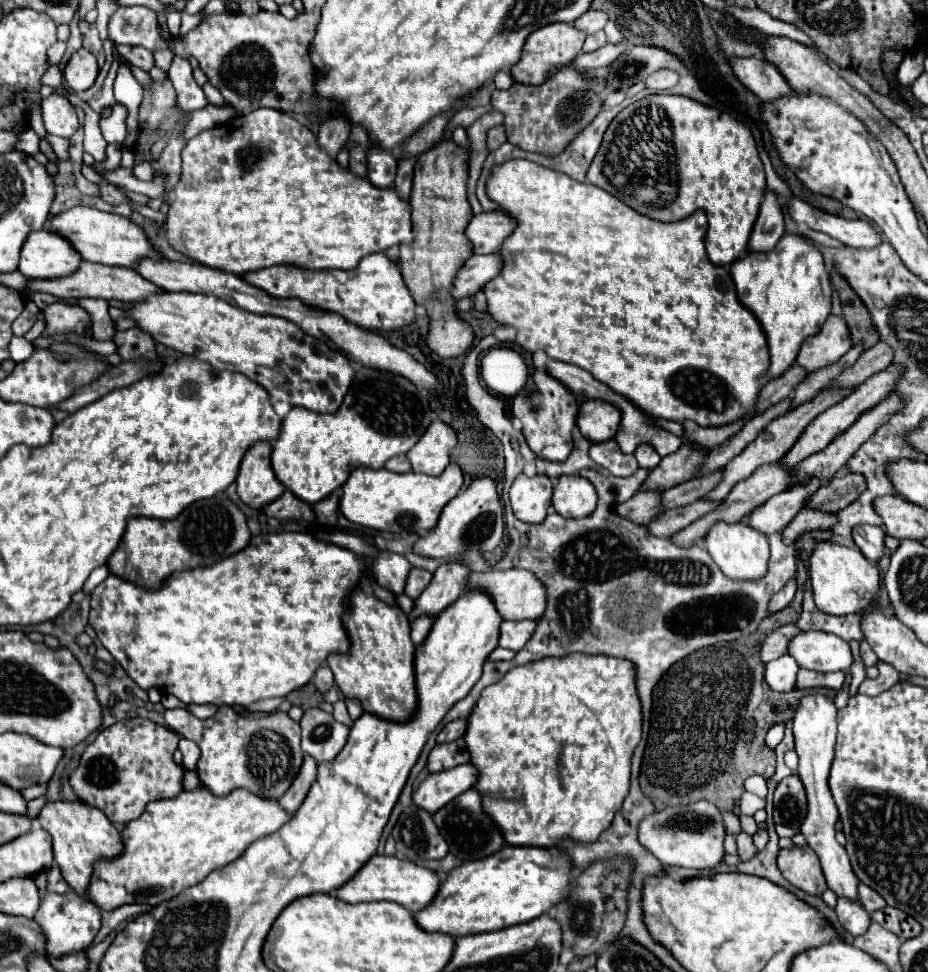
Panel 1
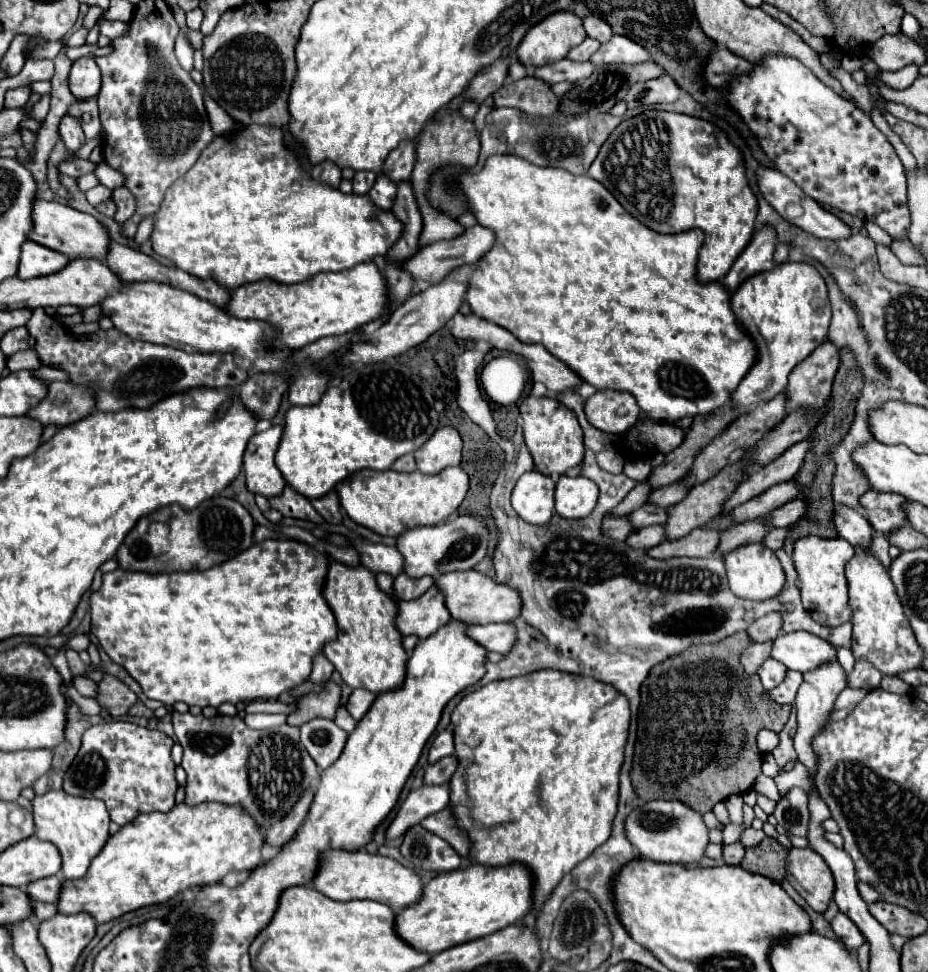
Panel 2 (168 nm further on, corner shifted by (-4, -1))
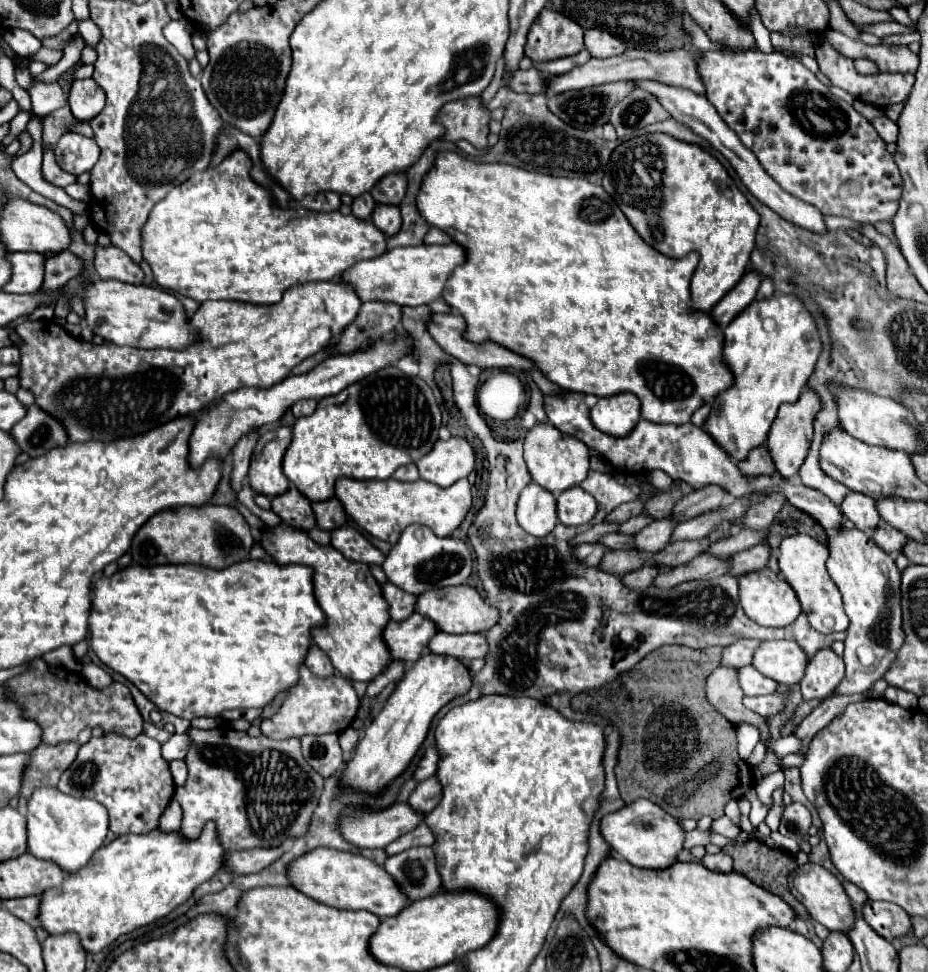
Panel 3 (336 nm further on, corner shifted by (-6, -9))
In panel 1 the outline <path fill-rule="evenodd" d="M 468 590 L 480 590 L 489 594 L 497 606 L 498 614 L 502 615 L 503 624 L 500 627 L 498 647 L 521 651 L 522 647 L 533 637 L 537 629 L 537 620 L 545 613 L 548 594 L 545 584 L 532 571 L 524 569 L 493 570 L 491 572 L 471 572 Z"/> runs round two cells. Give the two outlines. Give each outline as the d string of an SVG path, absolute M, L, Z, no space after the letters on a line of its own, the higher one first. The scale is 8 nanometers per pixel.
M524 569L493 570L491 572L471 572L469 575L468 590L480 590L489 594L497 606L498 614L504 620L524 621L539 620L546 611L548 594L545 584L532 571Z
M503 620L500 627L498 647L512 649L515 652L521 651L521 648L525 647L525 644L533 637L537 626L538 622L536 620Z

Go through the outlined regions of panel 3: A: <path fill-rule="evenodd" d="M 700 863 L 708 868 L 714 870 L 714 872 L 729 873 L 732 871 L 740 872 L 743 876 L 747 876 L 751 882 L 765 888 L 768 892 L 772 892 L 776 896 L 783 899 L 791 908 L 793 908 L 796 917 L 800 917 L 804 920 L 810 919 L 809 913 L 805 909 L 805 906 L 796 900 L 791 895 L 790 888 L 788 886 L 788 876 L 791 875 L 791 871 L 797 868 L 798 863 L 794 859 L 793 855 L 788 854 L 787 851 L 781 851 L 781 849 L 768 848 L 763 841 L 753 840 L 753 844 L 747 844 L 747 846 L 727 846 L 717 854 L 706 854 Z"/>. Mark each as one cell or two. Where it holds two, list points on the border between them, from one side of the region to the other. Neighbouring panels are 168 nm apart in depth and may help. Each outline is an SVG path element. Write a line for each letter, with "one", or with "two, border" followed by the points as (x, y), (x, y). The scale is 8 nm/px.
A: two, border (721, 851), (732, 857), (732, 868), (734, 870)

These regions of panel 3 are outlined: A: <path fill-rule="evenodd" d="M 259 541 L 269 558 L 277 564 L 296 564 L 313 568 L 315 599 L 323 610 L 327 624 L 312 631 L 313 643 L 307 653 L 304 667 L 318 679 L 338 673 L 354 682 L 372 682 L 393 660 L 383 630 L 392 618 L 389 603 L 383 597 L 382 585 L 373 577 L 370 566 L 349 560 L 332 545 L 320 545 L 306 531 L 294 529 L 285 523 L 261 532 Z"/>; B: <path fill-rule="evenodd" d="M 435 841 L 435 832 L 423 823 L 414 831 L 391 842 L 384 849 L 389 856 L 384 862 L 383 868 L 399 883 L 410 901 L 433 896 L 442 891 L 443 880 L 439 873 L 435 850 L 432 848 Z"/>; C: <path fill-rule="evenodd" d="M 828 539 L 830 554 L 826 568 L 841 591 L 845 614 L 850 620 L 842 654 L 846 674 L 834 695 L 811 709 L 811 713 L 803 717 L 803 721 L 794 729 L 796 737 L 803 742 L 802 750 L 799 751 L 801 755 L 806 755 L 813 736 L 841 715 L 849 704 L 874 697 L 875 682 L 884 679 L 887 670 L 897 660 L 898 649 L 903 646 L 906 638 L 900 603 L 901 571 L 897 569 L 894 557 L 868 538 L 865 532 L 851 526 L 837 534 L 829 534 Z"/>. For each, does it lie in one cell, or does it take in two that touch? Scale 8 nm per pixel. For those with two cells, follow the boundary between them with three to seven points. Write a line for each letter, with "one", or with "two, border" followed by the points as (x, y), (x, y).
A: two, border (313, 643), (327, 656), (336, 672)
B: two, border (432, 846), (416, 845), (399, 853), (389, 855)
C: two, border (872, 688), (854, 693), (834, 695)

